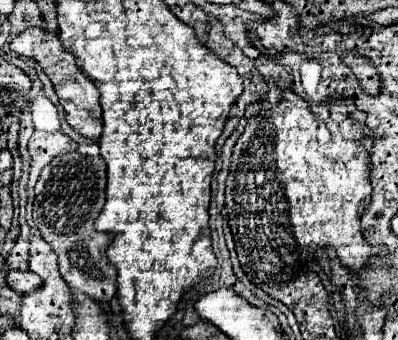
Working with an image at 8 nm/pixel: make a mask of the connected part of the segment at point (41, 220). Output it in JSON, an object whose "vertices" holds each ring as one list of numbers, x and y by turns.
{"vertices":[[79,151,61,153,61,155,57,155,57,159,53,159,49,165,43,167,43,171,35,183,35,201,33,201,33,221,35,221,37,229,41,231,41,237,57,253,59,271,63,275,63,279,67,281,67,285,71,287,73,293,81,291,83,295,95,297,103,305,103,309,109,307,109,303,117,291,117,269,113,263,109,263,109,259,105,255,105,251,113,239,113,233,111,235,101,233,101,231,95,231,95,227,93,227,97,215,101,213,101,209,105,205,105,181,107,181,107,165,101,155,89,157,89,155,81,155]]}

